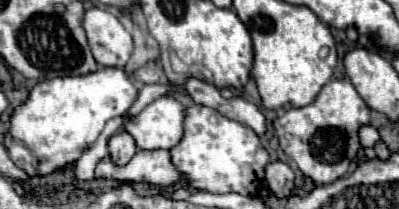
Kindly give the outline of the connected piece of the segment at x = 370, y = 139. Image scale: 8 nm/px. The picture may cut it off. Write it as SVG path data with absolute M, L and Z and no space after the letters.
M365 125L363 129L359 129L359 139L361 139L363 147L375 147L381 141L379 131L375 127L371 127L371 125Z

